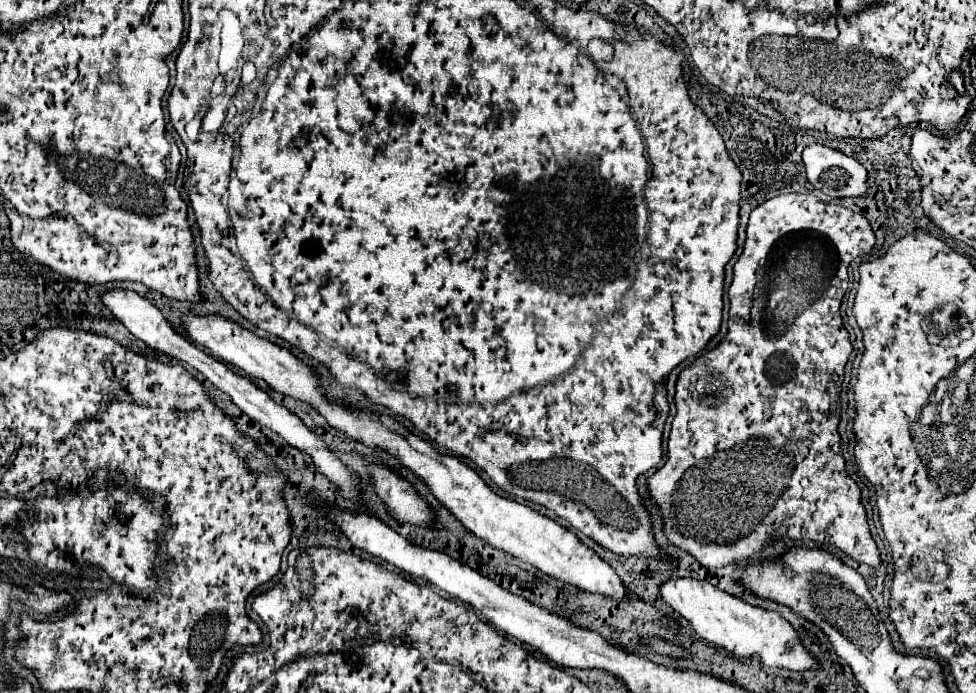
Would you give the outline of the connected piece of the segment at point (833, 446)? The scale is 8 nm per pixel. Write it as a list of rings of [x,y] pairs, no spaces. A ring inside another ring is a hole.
[[[811,194],[775,196],[775,198],[763,202],[761,206],[757,206],[751,212],[751,218],[749,218],[749,224],[747,224],[747,244],[745,244],[743,254],[735,262],[735,276],[733,276],[733,282],[729,286],[731,308],[729,308],[729,332],[725,336],[727,340],[723,338],[723,342],[717,346],[717,350],[701,354],[689,368],[685,368],[681,372],[681,376],[677,380],[677,394],[675,394],[677,416],[673,420],[673,428],[671,428],[671,436],[669,436],[669,458],[667,458],[665,466],[659,468],[649,478],[649,492],[655,500],[655,504],[663,512],[665,534],[667,534],[669,542],[697,558],[699,564],[707,568],[710,573],[715,572],[724,565],[737,563],[740,559],[753,558],[773,538],[787,538],[787,536],[791,540],[803,540],[803,542],[817,542],[817,544],[825,544],[825,546],[835,546],[835,548],[843,550],[845,554],[849,554],[851,558],[855,558],[859,562],[865,562],[873,568],[877,568],[881,564],[879,550],[877,550],[875,540],[871,538],[865,508],[861,504],[861,490],[849,478],[849,474],[845,470],[845,458],[841,454],[841,438],[839,438],[839,432],[837,432],[837,418],[833,418],[835,410],[831,408],[831,398],[829,398],[829,392],[827,392],[827,386],[831,382],[833,384],[843,382],[843,368],[847,364],[849,354],[853,352],[853,346],[849,342],[849,334],[847,334],[847,330],[843,326],[843,320],[841,320],[841,314],[839,314],[839,306],[841,306],[841,300],[843,300],[845,290],[847,290],[847,288],[843,288],[845,282],[847,282],[847,266],[853,258],[857,258],[861,254],[869,254],[873,250],[873,246],[875,246],[875,234],[873,234],[873,230],[871,230],[865,216],[861,216],[853,210],[847,210],[843,206],[823,204]],[[771,252],[773,254],[775,252],[787,254],[787,270],[785,270],[787,296],[799,296],[799,310],[793,308],[793,310],[787,312],[785,324],[777,324],[777,336],[775,336],[775,326],[769,326],[769,330],[767,330],[767,328],[757,328],[755,324],[749,324],[751,294],[753,294],[755,284],[759,280],[759,258],[769,258]]]

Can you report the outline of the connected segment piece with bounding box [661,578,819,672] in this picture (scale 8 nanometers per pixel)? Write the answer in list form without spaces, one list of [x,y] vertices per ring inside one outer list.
[[[677,578],[663,584],[661,596],[675,612],[691,622],[691,626],[703,640],[725,648],[737,658],[757,656],[763,666],[775,666],[793,672],[819,668],[819,660],[801,644],[793,626],[779,612],[751,606],[735,596],[729,596],[709,582],[699,582],[691,578]]]

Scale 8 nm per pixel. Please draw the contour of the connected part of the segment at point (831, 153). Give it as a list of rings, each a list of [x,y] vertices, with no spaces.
[[[809,144],[801,156],[807,180],[823,194],[831,198],[853,198],[869,190],[867,170],[853,158],[823,144]]]

